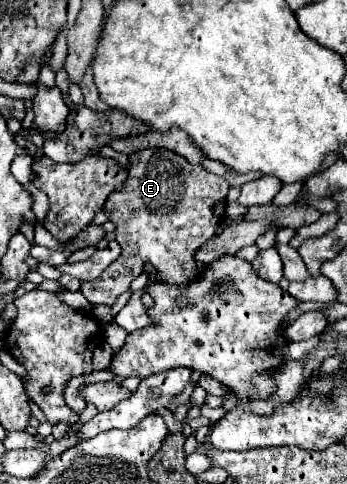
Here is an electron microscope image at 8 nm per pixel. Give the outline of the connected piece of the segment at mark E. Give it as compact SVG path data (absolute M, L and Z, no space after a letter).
M161 148L139 150L129 156L129 162L131 162L131 170L127 182L123 184L121 190L115 190L105 204L105 210L111 214L109 220L117 224L115 234L121 246L121 258L113 262L97 280L81 284L81 294L91 304L113 306L117 296L129 290L129 284L141 274L145 262L149 262L153 268L157 268L163 274L163 284L167 286L181 286L181 284L195 282L201 274L201 268L195 264L193 252L199 248L199 244L207 242L215 234L215 228L225 216L229 182L223 176L215 176L207 172L203 166L191 166L183 156Z

